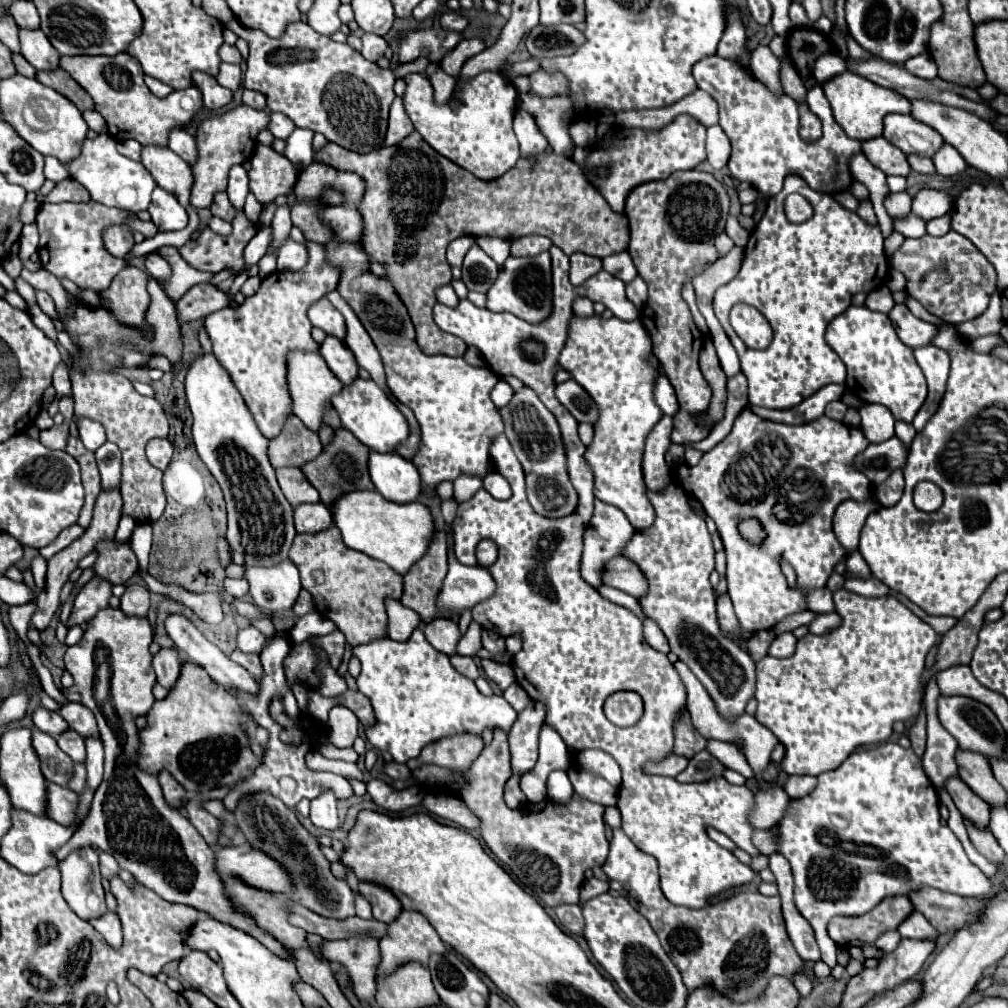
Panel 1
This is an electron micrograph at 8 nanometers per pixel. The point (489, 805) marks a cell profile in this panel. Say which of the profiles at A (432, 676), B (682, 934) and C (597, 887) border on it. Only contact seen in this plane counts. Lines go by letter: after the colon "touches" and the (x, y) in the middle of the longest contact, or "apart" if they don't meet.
A: touches (501, 728)
B: touches (607, 854)
C: touches (580, 890)

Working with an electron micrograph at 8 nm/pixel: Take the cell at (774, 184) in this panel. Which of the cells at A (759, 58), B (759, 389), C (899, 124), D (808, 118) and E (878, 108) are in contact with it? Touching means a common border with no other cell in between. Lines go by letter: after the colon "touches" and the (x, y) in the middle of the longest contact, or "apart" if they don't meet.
A: touches (766, 87)
B: touches (805, 183)
C: apart
D: touches (798, 123)
E: touches (834, 117)

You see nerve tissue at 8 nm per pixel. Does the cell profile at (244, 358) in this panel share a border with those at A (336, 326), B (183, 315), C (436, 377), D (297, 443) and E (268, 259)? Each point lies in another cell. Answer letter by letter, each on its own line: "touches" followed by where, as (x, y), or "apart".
A: touches (309, 306)
B: touches (217, 310)
C: touches (333, 265)
D: touches (283, 427)
E: touches (269, 274)

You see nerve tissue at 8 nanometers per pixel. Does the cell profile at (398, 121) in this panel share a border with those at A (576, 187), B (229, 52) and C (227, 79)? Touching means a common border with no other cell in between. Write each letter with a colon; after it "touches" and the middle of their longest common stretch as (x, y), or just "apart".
A: touches (398, 142)
B: apart
C: apart

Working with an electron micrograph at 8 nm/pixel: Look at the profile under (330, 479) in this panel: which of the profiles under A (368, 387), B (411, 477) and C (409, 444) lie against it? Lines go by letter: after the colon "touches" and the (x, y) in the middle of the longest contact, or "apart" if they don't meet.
A: touches (356, 437)
B: touches (368, 470)
C: apart

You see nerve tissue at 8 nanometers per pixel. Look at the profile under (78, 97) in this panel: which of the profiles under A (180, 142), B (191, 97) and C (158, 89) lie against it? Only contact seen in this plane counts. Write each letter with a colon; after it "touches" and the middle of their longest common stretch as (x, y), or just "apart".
A: apart
B: touches (79, 85)
C: apart

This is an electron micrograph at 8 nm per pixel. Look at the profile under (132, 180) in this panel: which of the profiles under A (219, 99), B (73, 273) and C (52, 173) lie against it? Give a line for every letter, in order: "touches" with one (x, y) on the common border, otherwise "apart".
A: apart
B: touches (113, 207)
C: touches (67, 170)

